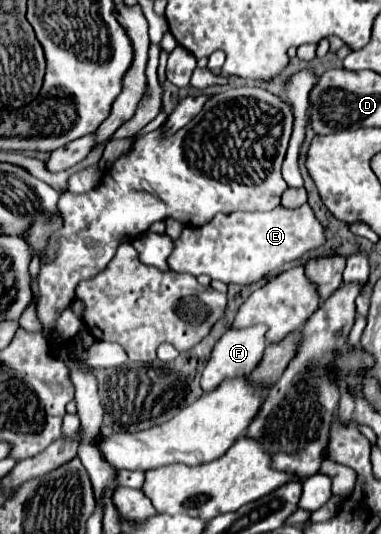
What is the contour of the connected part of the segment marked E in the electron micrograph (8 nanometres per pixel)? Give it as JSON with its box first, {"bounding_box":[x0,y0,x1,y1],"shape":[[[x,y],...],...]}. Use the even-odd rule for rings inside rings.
{"bounding_box":[168,204,326,284],"shape":[[[308,204],[294,210],[278,206],[270,212],[218,214],[204,226],[186,226],[182,230],[168,256],[168,268],[192,276],[206,274],[226,284],[252,284],[282,264],[302,258],[304,252],[322,246],[322,242],[326,242],[322,224]]]}

